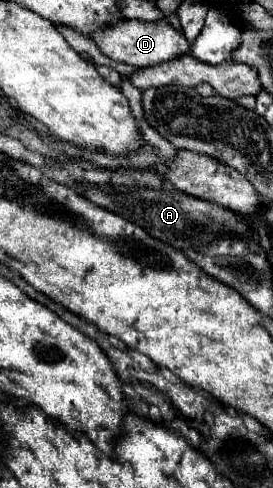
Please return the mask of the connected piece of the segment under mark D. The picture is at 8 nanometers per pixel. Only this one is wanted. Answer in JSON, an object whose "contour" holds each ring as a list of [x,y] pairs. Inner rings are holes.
{"contour":[[[123,19],[123,21],[119,21],[107,29],[97,29],[93,41],[111,59],[129,63],[129,65],[139,67],[139,69],[179,59],[179,57],[187,55],[191,49],[191,43],[183,37],[183,33],[173,29],[167,21],[145,23],[145,21],[137,21],[137,19]]]}

